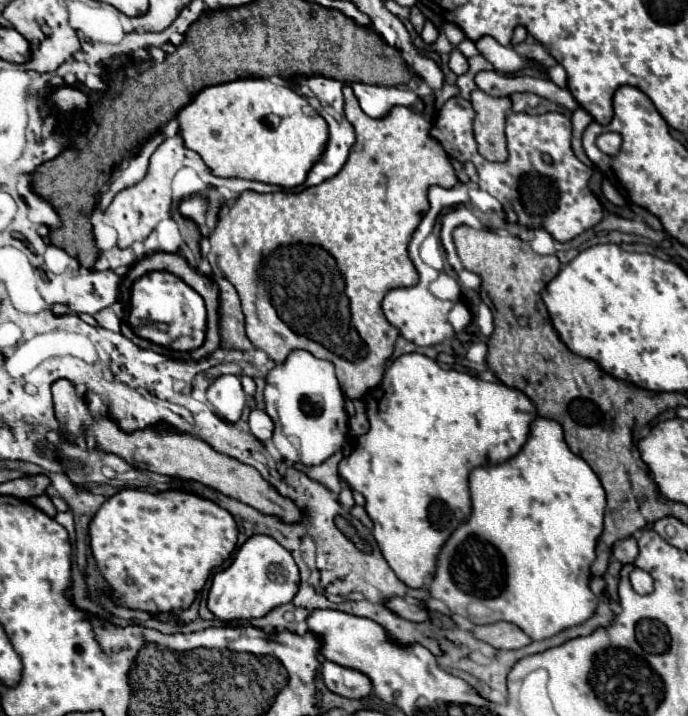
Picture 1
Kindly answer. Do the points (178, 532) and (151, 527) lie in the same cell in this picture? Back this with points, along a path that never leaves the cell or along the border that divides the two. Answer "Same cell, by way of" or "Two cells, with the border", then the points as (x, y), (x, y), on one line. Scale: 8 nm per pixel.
Same cell, by way of (165, 528)

